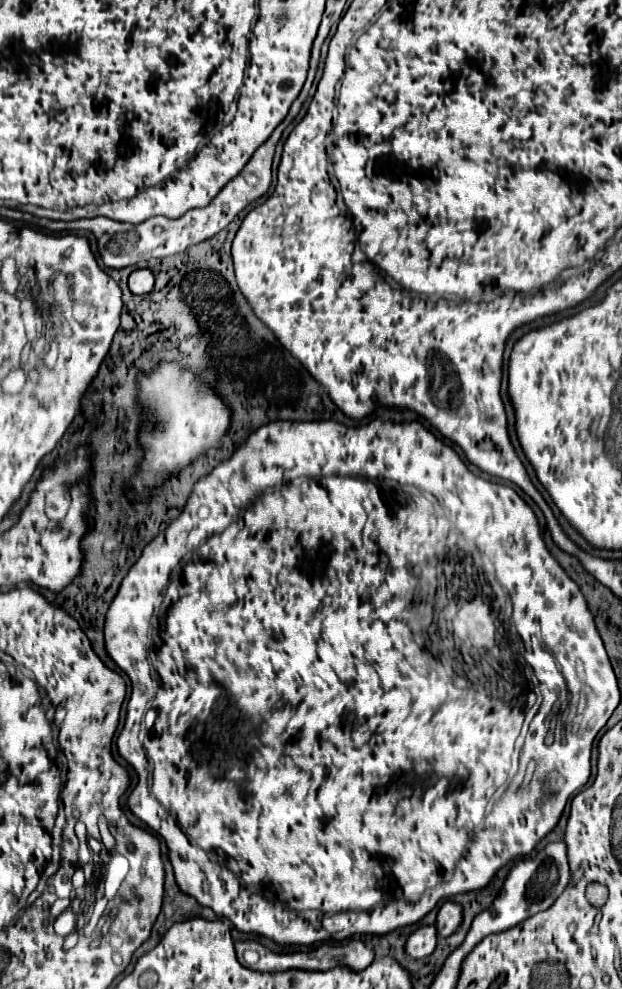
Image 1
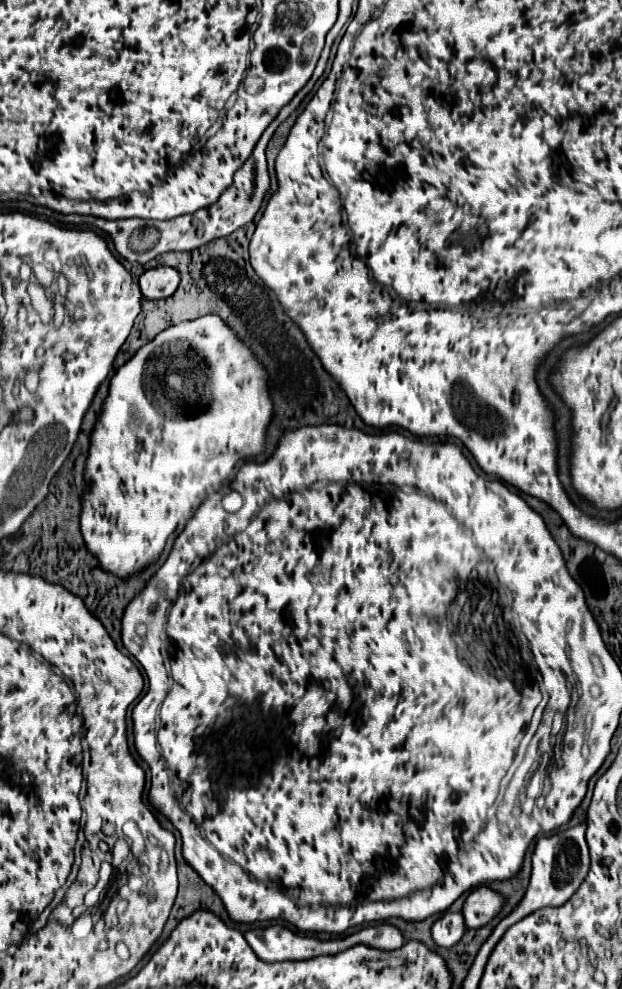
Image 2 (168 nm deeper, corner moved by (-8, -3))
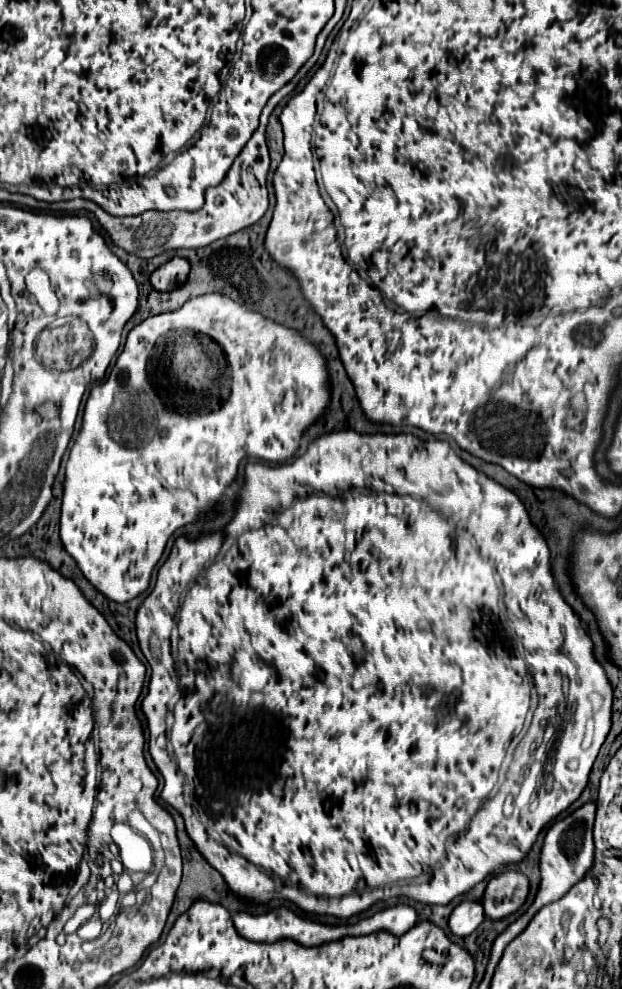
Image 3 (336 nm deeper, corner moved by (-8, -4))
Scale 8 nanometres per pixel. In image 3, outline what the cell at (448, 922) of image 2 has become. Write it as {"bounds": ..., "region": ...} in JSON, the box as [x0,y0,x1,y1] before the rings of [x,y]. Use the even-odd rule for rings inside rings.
{"bounds":[448,900,486,936],"region":[[[464,900],[464,902],[460,902],[460,904],[454,908],[454,912],[450,914],[448,924],[450,924],[452,934],[456,934],[456,936],[468,936],[468,934],[472,934],[484,920],[486,920],[486,916],[484,916],[484,906],[482,906],[482,902],[480,902],[480,900],[478,900],[478,902]]]}

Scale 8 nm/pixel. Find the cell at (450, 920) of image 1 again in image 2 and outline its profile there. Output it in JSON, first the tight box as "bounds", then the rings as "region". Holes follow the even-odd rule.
{"bounds":[462,885,504,929],"region":[[[486,885],[474,889],[462,907],[466,929],[478,929],[486,925],[502,909],[502,903],[504,899],[496,891],[488,889]]]}

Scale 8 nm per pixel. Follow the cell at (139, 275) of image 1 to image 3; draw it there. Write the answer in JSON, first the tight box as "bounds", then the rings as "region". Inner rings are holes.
{"bounds":[150,256,190,290],"region":[[[174,256],[170,262],[160,266],[152,274],[150,282],[152,282],[152,286],[156,286],[156,290],[174,290],[186,282],[188,272],[190,272],[190,262],[186,258]]]}

